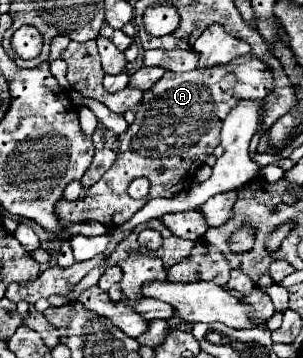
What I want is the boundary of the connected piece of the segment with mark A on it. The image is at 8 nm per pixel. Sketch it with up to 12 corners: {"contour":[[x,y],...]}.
{"contour":[[253,54],[165,76],[119,136],[113,166],[59,198],[61,222],[125,224],[189,188],[235,100],[263,100]]}

